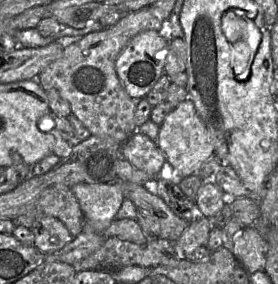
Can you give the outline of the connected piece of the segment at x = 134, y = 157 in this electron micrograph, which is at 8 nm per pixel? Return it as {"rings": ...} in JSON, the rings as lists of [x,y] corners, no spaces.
{"rings":[[[137,131],[122,145],[121,156],[134,167],[154,177],[158,177],[167,162],[159,146],[147,135]]]}

